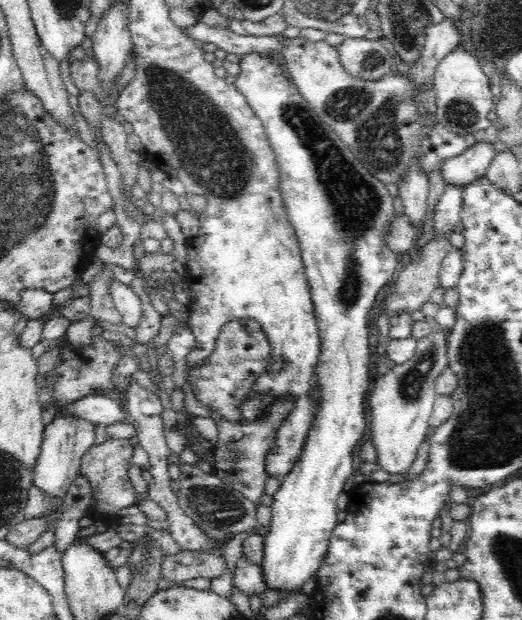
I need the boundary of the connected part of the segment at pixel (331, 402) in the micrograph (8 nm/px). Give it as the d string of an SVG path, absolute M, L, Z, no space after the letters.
M247 52L245 56L241 55L240 58L241 72L236 76L235 82L238 90L245 96L250 108L254 111L254 114L262 120L263 127L268 135L269 143L271 144L275 157L277 157L277 163L279 163L279 190L283 195L284 207L288 213L288 220L291 226L295 229L297 239L299 239L299 248L301 251L301 260L305 267L305 276L307 277L307 283L309 283L309 291L311 291L311 298L313 299L313 306L315 311L315 319L317 319L317 327L319 327L320 354L319 362L315 364L315 374L313 374L312 392L319 391L317 396L317 412L315 412L315 420L311 424L311 430L307 432L307 438L305 444L303 444L303 450L299 454L299 460L296 460L295 466L291 469L290 473L287 473L283 477L283 484L279 487L279 490L273 495L272 502L272 519L271 525L264 531L264 556L263 561L260 563L263 567L263 577L265 577L265 583L267 583L267 589L273 591L281 591L285 593L303 591L303 585L309 578L311 578L318 570L325 554L328 552L330 538L337 524L337 510L336 502L339 494L343 491L343 484L349 476L357 469L356 453L357 448L361 444L361 440L365 434L369 431L369 421L367 419L367 400L369 391L369 364L371 364L371 350L369 350L369 332L367 331L367 322L369 322L369 310L375 300L377 300L377 292L385 286L385 284L392 284L395 270L397 270L397 254L393 252L386 244L386 238L391 230L392 222L395 220L394 210L394 198L395 189L381 182L381 180L375 178L368 170L362 165L362 162L354 155L354 153L344 144L335 133L331 131L331 128L327 126L323 121L319 119L315 110L311 108L311 105L307 103L301 97L301 94L297 92L296 88L290 78L287 76L285 67L281 67L271 56L262 56L262 54L255 54L254 52Z

